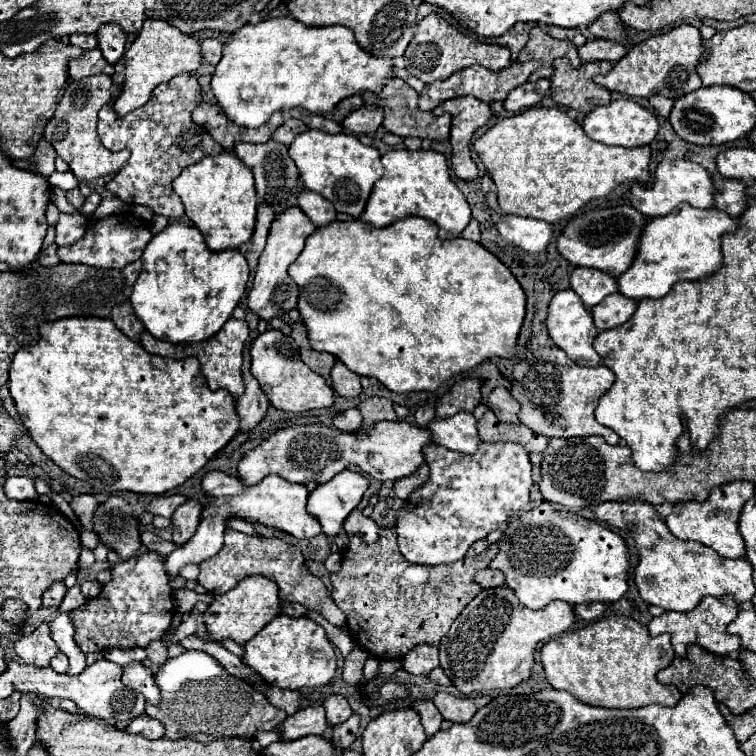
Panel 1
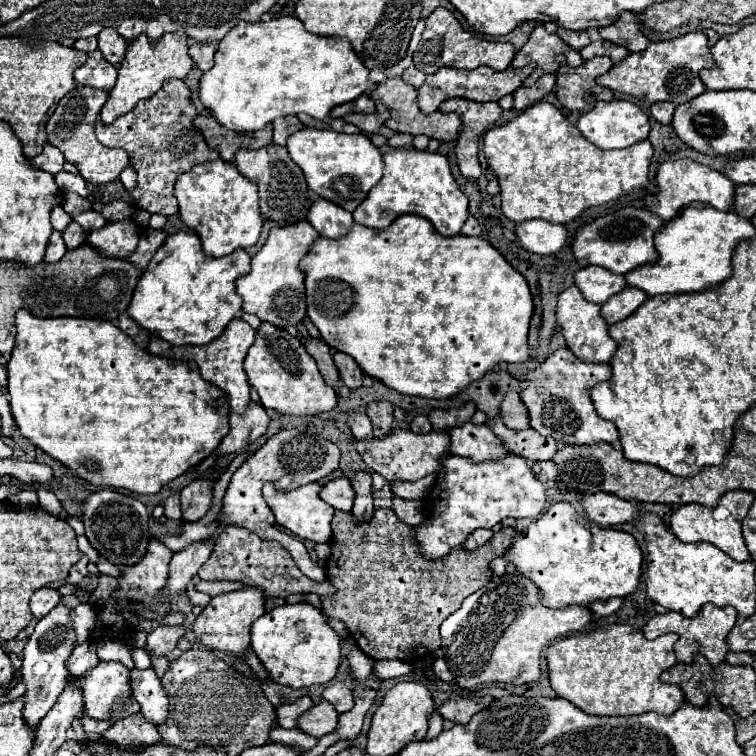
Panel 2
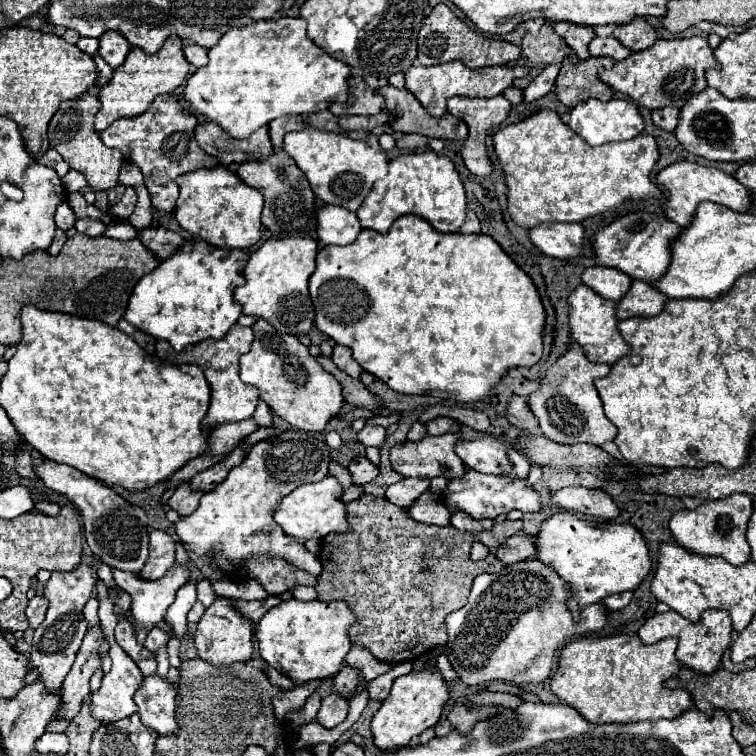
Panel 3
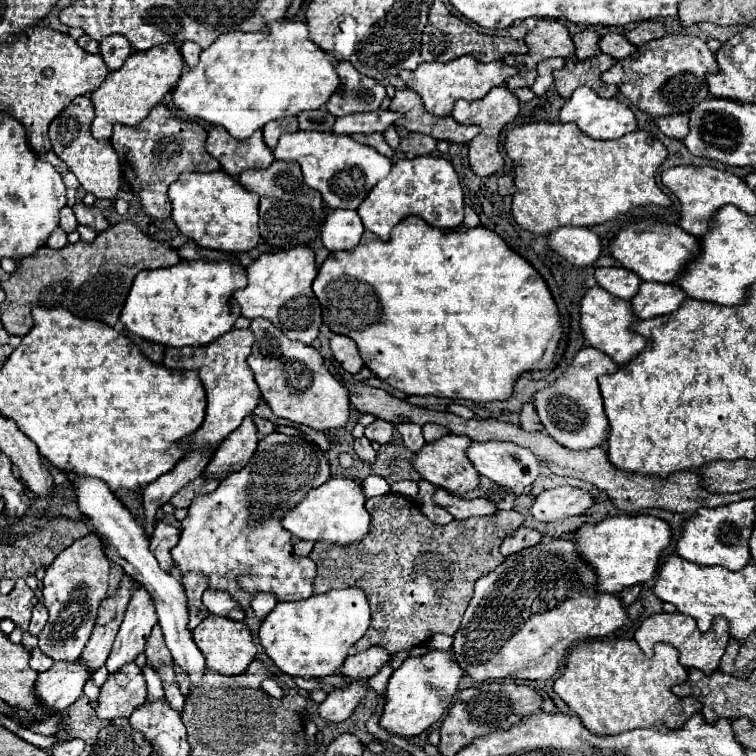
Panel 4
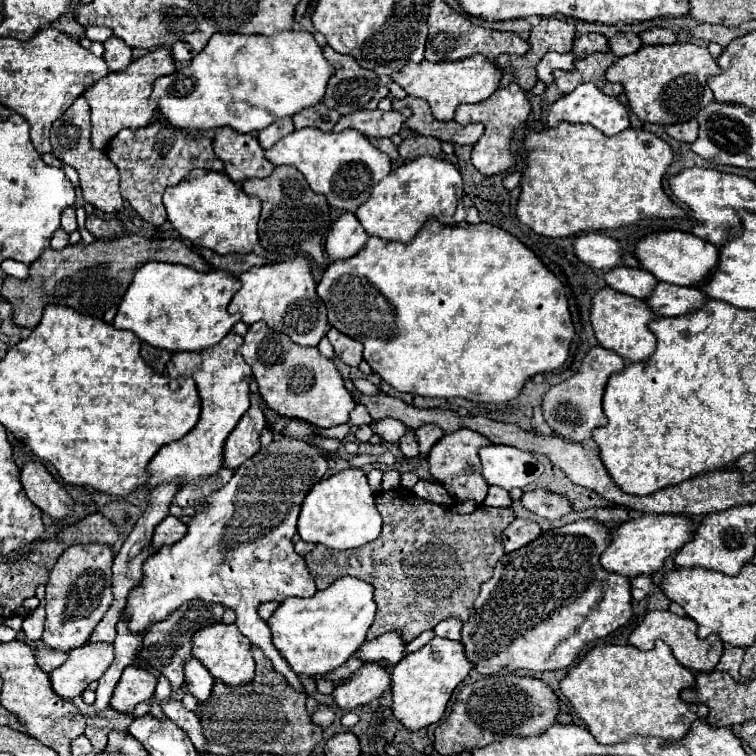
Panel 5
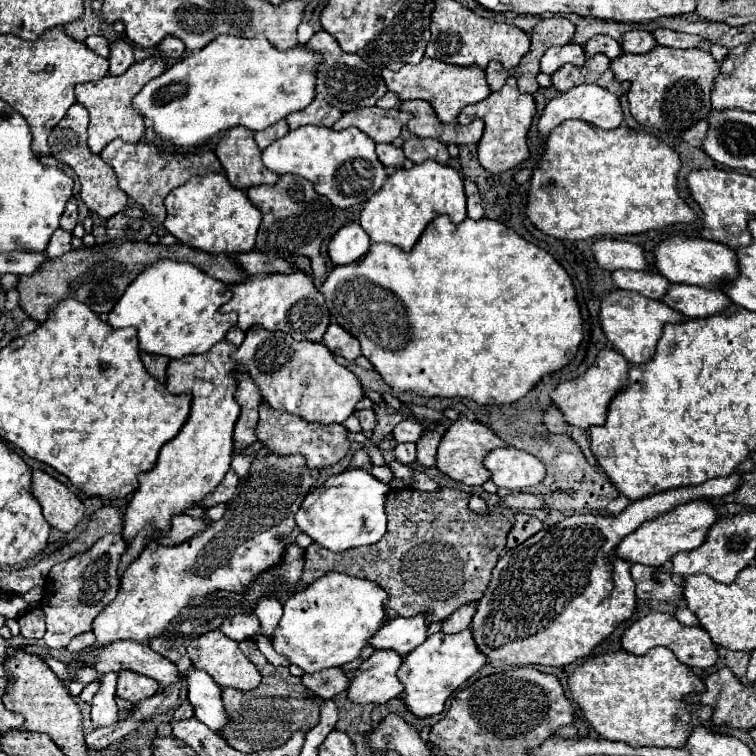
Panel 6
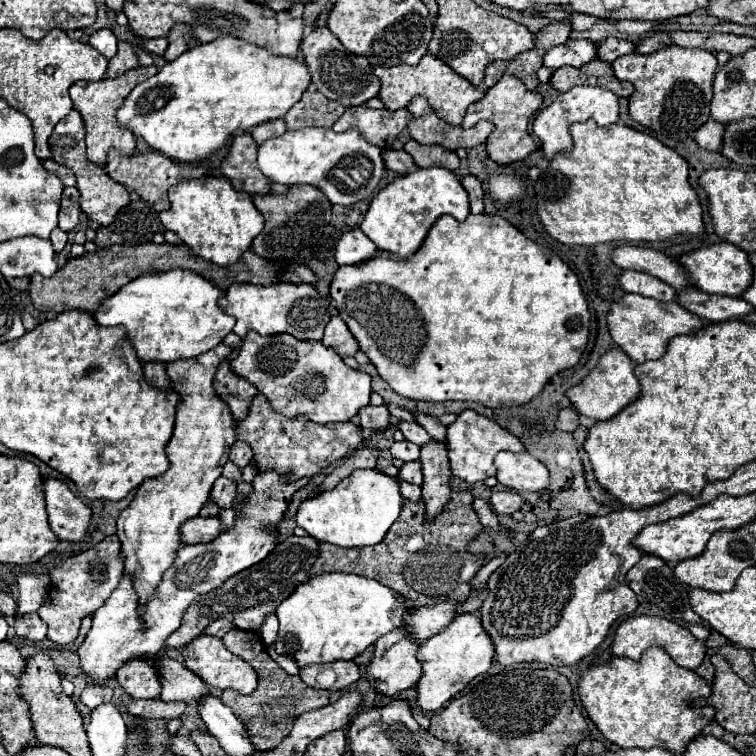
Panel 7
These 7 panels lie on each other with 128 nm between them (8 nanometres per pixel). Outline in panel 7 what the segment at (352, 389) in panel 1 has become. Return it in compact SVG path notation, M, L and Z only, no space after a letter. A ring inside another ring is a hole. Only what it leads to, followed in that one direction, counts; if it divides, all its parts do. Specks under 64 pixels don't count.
M332 316L332 320L328 322L328 326L324 330L322 342L328 348L334 348L342 358L344 356L354 356L356 350L358 350L358 342L354 340L352 332L348 330L348 326L344 324L344 320L340 316Z

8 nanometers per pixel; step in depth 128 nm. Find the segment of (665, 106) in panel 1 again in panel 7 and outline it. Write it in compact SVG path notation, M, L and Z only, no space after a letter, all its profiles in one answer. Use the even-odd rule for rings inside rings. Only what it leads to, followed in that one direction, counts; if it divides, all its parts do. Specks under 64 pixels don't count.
M708 120L708 124L704 124L696 132L696 142L710 152L720 152L722 150L722 140L724 140L724 126L716 124L714 120Z

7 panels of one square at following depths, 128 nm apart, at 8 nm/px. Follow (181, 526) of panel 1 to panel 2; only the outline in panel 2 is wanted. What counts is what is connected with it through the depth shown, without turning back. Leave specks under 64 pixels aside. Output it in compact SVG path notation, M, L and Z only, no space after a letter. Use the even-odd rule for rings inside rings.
M196 478L182 492L182 520L200 520L212 506L214 478Z

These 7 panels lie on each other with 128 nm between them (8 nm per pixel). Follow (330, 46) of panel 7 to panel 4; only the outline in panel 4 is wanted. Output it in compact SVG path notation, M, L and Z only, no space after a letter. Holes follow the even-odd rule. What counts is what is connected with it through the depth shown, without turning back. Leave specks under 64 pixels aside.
M336 62L336 72L340 76L340 88L326 102L328 112L344 116L380 108L380 102L386 96L386 88L380 82L362 76L348 62Z

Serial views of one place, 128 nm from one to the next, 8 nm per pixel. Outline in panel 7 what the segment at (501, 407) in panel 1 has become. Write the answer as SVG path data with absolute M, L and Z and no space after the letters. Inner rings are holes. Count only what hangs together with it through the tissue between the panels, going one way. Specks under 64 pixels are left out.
M562 408L554 424L556 424L558 430L574 432L574 430L580 426L580 414L578 414L574 408Z

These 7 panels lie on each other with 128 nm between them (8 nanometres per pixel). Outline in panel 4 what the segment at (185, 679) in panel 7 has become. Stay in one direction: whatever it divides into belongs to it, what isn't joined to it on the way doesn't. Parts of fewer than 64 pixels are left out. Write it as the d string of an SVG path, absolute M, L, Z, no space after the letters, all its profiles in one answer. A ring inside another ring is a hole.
M82 660L56 662L50 670L38 674L38 698L48 708L64 712L82 696L82 688L90 680L90 676L92 672Z

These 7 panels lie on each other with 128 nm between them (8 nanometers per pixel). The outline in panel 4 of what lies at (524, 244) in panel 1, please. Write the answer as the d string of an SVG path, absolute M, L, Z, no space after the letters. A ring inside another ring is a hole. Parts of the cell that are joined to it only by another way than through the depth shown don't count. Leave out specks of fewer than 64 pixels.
M558 228L548 234L548 240L574 266L592 266L602 256L602 240L588 228Z

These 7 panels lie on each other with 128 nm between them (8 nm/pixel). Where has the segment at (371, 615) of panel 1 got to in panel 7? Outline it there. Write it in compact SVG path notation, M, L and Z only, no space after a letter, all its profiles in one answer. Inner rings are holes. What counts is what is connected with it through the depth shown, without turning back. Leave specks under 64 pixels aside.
M452 492L450 502L440 514L440 520L424 524L422 499L412 502L404 498L400 520L388 530L388 536L376 546L364 548L338 548L332 544L320 544L320 556L314 562L310 576L324 572L354 572L366 578L374 578L380 584L402 594L412 608L438 604L440 600L466 600L470 594L470 582L480 570L480 558L466 552L468 542L482 530L478 514L472 508L470 492Z

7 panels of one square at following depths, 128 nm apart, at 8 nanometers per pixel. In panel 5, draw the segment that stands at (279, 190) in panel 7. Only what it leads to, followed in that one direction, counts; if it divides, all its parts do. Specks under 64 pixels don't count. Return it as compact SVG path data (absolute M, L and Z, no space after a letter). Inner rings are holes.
M220 128L214 138L214 154L224 162L226 174L238 184L250 178L268 178L274 170L264 158L256 134L240 134L232 128Z

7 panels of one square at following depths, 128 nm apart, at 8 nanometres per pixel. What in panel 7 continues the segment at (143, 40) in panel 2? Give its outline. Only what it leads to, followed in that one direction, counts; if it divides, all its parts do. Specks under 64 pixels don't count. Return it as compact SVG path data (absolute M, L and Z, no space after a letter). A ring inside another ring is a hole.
M138 66L128 70L126 74L122 74L120 78L102 78L98 82L76 82L70 86L70 98L74 102L74 108L82 114L82 120L86 124L86 146L88 146L88 160L98 164L98 166L106 166L106 156L110 150L120 152L122 156L132 156L134 154L134 146L136 146L136 138L132 136L132 132L118 128L116 124L116 110L122 104L122 100L128 96L128 92L138 84L144 82L146 78L154 76L158 72L156 66Z

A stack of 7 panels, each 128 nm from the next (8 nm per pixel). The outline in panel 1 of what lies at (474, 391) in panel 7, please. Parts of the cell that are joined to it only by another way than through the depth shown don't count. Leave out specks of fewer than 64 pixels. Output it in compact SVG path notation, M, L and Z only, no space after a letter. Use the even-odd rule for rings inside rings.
M408 216L404 220L394 222L386 228L374 228L370 224L364 224L360 220L336 220L324 228L318 228L308 240L302 250L302 254L296 258L296 262L290 266L290 276L300 288L298 298L298 310L304 318L304 324L308 328L308 338L312 348L318 348L320 352L328 352L336 356L340 362L344 362L352 372L360 376L370 376L380 380L388 390L396 394L410 394L410 392L436 392L446 380L450 380L456 374L466 374L474 370L478 364L490 358L514 358L518 348L518 334L524 322L526 314L526 296L514 274L492 254L488 252L480 242L472 242L466 238L452 238L452 240L440 240L438 228L426 218Z

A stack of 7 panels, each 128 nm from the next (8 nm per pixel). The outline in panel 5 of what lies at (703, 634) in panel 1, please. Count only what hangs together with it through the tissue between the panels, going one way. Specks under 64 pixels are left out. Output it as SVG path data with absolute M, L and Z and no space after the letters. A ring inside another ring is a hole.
M660 610L648 612L644 616L644 620L628 636L628 644L636 646L638 650L650 650L656 640L666 642L672 648L676 660L682 666L686 666L690 670L696 670L696 672L710 672L710 670L714 670L714 666L718 664L718 660L722 656L722 650L724 650L724 644L722 644L722 640L718 636L708 636L706 640L698 638L696 636L696 622L692 618L682 618L682 616L676 616L676 614L668 612L668 610L666 612L660 612Z

